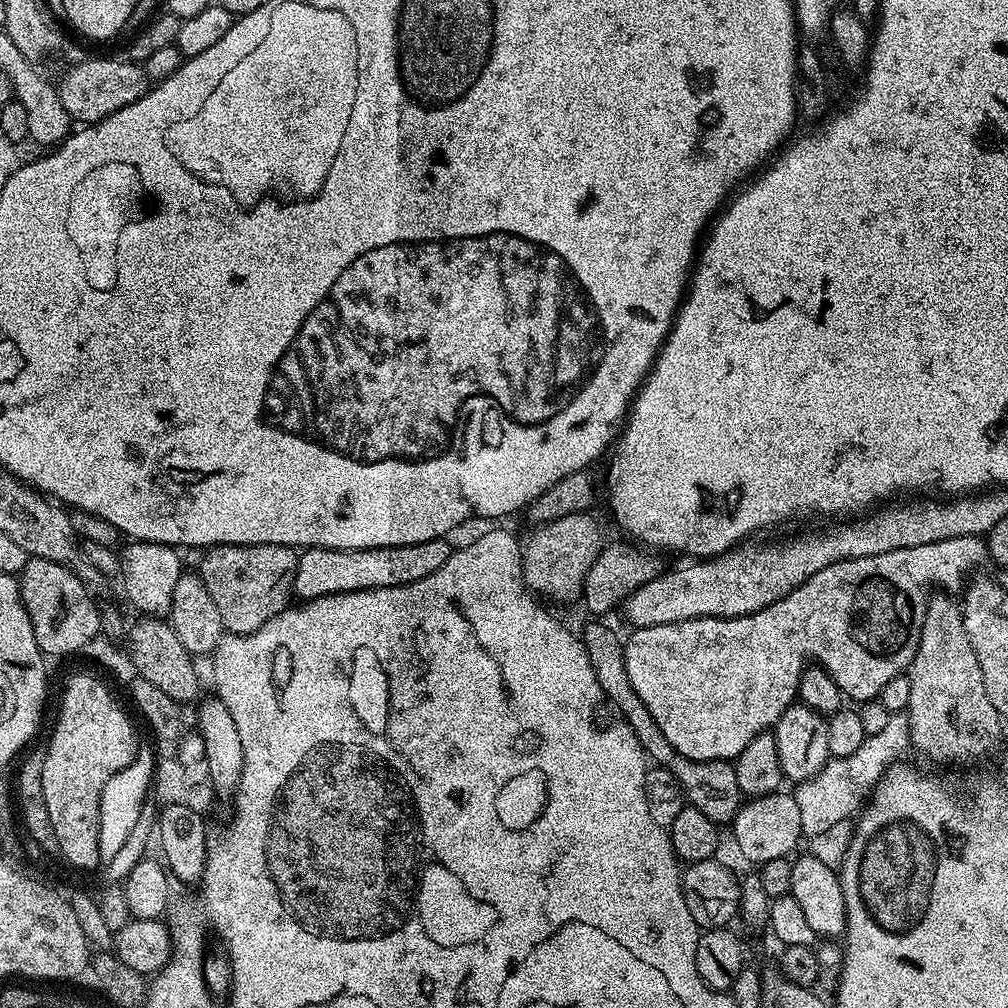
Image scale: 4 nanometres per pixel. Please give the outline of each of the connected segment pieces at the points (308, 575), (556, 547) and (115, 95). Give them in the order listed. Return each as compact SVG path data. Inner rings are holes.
M441 538L385 548L306 548L299 553L300 561L292 591L297 597L301 596L301 601L307 602L339 592L407 586L410 582L418 582L434 574L438 566L452 557L454 548L448 542Z
M583 512L566 514L566 518L539 525L528 544L526 540L522 555L524 585L529 592L545 601L577 599L583 593L586 574L590 574L590 566L594 566L602 547L600 528L590 517Z
M121 58L121 60L80 60L61 80L58 80L58 87L62 106L66 106L66 114L70 114L73 121L87 126L105 120L108 116L113 116L115 112L122 110L122 106L130 106L134 102L138 102L148 93L150 81L148 75L144 73L143 67L127 58Z

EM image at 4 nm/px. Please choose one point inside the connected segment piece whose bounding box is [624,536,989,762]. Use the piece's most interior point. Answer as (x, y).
(711, 685)

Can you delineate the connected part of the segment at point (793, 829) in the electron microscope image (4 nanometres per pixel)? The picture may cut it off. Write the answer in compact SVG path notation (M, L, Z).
M781 790L772 792L769 796L758 796L741 803L738 814L732 819L730 825L732 836L736 839L736 848L749 860L753 866L770 862L770 858L791 857L796 852L795 842L804 835L802 830L802 817L798 811L798 802L791 791Z

